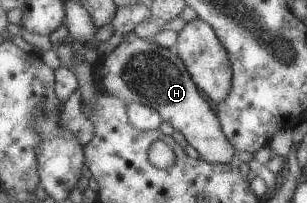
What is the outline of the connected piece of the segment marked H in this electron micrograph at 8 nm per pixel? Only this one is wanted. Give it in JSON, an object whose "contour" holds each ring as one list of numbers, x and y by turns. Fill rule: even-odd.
{"contour":[[136,32,126,33,121,37,121,42,113,51,111,51,111,53,109,53,108,55,101,55,96,60,96,62,92,66,92,74,97,93,116,96,118,97,118,99,122,99,122,101,125,101,126,105,128,105,128,103,141,103,142,105,147,105,152,109,156,109,156,111,160,112,160,115,162,115,165,121,168,121,168,123,170,123,176,130,184,135,188,143,190,143,191,146,199,152,199,155,202,159,206,159,206,161,210,163,218,164,230,164,236,162,234,155,236,155,237,149,236,147,234,147,233,143,230,143,228,137,226,137,225,130,222,127,219,115,217,114,216,110,212,109,212,101,206,101,204,93,202,93,202,90,197,86,197,83,194,81,193,75,188,71,186,63,184,63,184,60,177,51,171,52,170,49,166,49,166,47,162,47,162,45,154,43,154,41,152,41,150,38,141,38]]}

